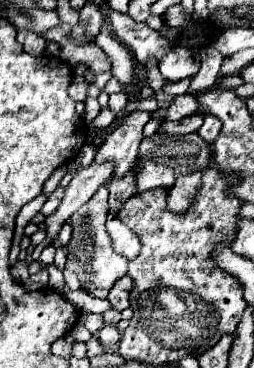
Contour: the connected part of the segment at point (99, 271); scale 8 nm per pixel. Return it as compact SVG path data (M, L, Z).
M100 186L98 192L90 198L90 202L70 218L74 232L68 244L66 268L80 278L84 290L110 290L118 278L126 276L128 260L116 254L112 248L112 240L104 226L106 212L108 212L108 188Z

